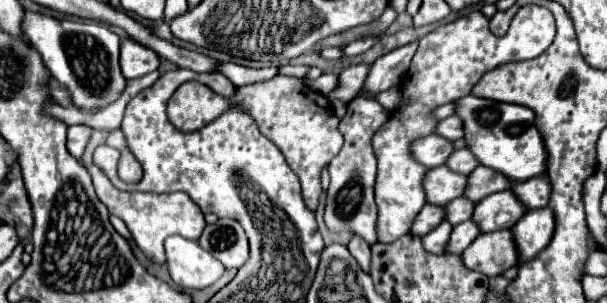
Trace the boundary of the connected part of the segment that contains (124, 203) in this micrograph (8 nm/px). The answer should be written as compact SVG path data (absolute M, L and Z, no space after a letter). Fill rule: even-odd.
M89 167L89 173L93 177L93 185L97 191L97 197L107 205L109 213L117 215L119 219L125 221L127 229L131 231L133 241L137 243L137 247L155 263L165 263L165 251L163 251L163 241L169 235L197 235L193 239L199 239L203 227L205 227L205 219L201 209L191 201L191 197L187 193L127 193L127 191L119 191L111 185L111 181L95 167Z

